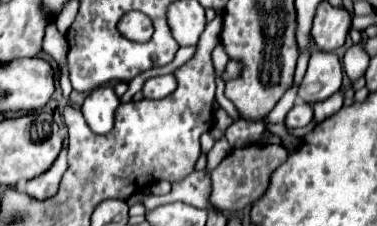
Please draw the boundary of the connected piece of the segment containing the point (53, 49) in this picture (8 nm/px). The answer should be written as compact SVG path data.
M51 22L47 28L45 28L45 38L43 38L43 50L47 54L51 54L55 60L57 60L57 66L61 70L61 64L63 64L63 58L67 54L67 40L63 34L57 32L55 24Z

